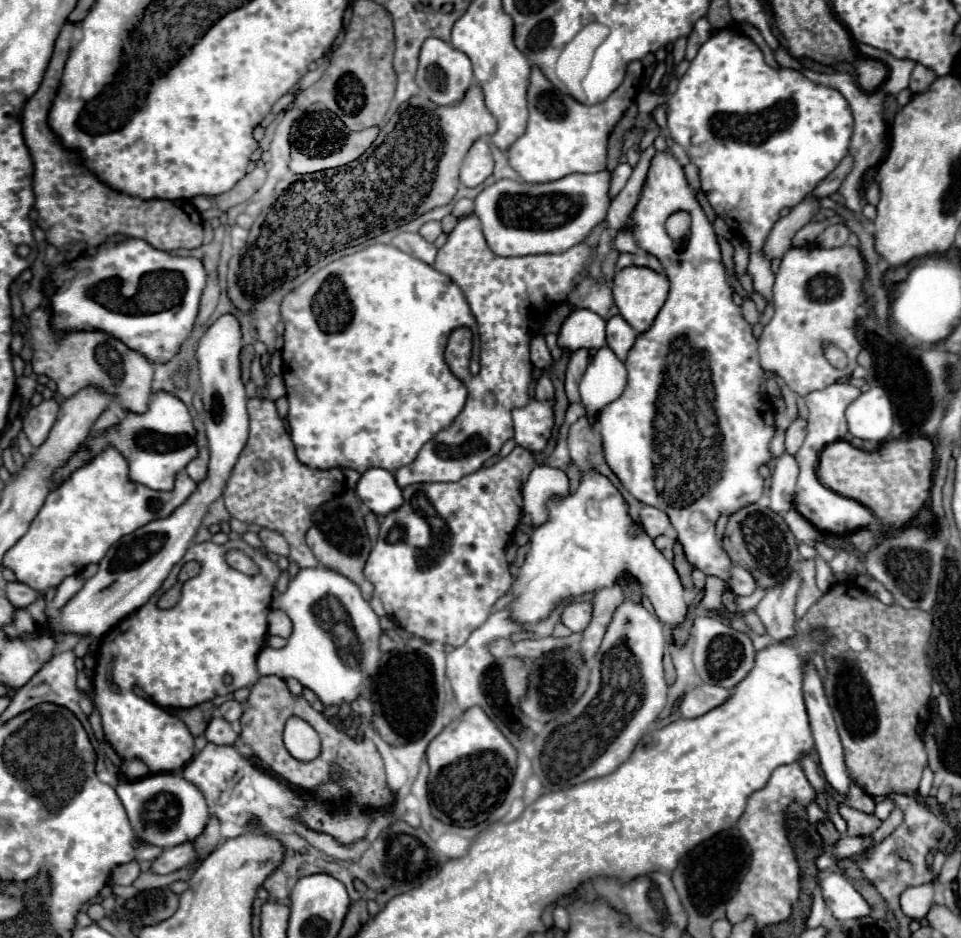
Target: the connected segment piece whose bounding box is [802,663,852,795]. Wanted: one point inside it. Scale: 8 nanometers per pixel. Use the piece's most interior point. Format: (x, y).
(825, 734)

